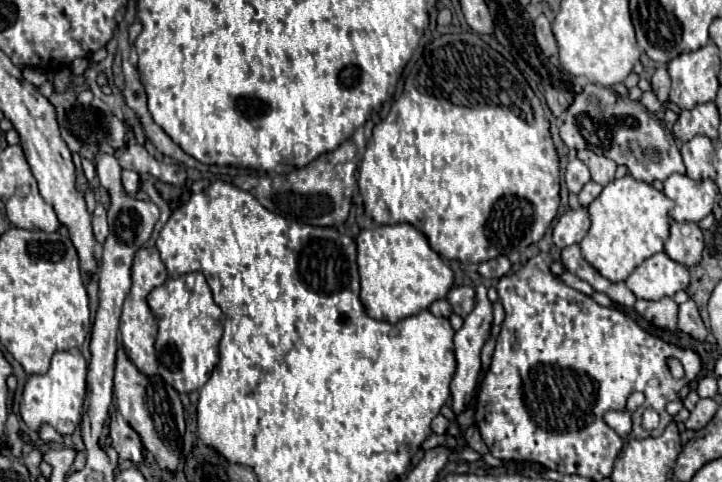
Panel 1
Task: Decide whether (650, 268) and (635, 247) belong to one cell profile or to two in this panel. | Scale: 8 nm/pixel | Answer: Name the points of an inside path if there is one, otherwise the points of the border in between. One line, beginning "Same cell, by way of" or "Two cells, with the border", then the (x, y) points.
Two cells, with the border (625, 282), (625, 279), (645, 259), (664, 252)

